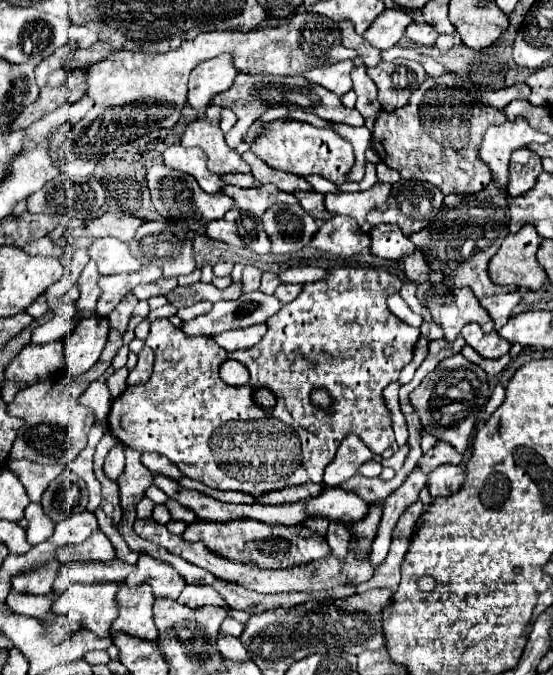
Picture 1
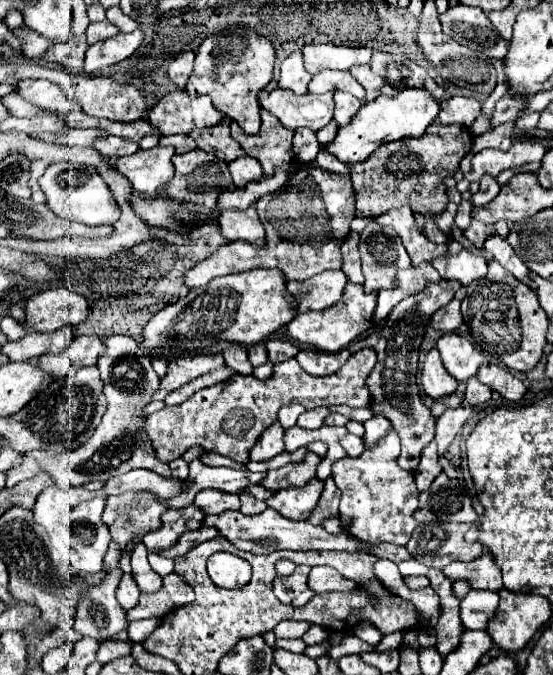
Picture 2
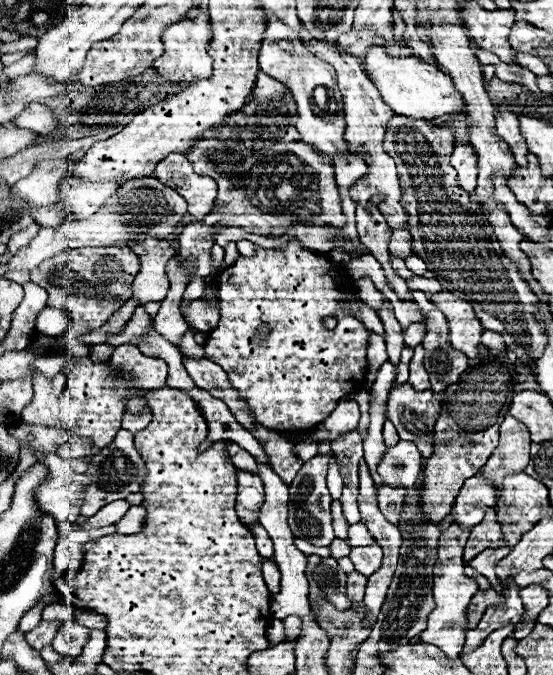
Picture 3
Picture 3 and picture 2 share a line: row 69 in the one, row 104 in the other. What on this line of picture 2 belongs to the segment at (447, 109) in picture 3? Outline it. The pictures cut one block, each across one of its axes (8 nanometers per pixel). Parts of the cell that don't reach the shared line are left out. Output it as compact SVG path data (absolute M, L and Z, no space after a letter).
M402 90L396 96L378 96L372 102L364 102L358 110L358 116L350 120L350 124L340 126L336 138L330 144L324 144L322 150L334 154L344 164L358 164L364 162L378 146L400 140L400 138L418 138L422 132L432 124L436 114L440 112L438 102L432 100L432 96L426 90Z

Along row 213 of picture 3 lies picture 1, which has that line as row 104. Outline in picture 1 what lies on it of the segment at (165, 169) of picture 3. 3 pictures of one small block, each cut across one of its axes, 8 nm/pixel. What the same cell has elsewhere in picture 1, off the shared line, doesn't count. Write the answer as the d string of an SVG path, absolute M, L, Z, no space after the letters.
M228 54L204 60L194 68L188 82L188 104L198 112L200 118L204 116L212 98L232 86L236 74L238 72Z

